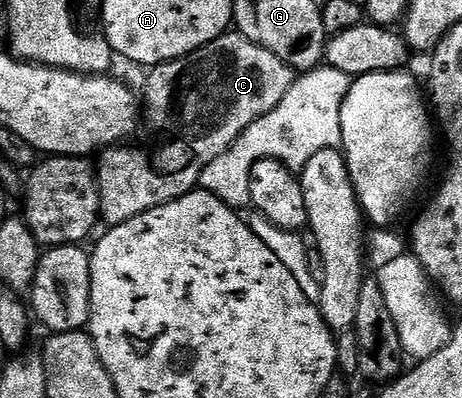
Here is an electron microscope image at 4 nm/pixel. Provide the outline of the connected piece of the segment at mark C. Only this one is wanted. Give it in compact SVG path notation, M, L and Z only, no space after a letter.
M236 32L219 35L214 42L207 43L194 54L176 58L174 62L164 62L152 67L145 78L145 98L143 94L143 122L150 126L161 139L153 146L153 151L136 150L133 144L118 144L102 153L95 162L97 187L101 197L100 219L110 228L123 224L151 208L159 208L171 200L179 200L184 194L198 189L203 168L211 160L223 156L235 140L259 116L267 116L283 96L293 87L295 72L275 52L267 52L259 44L247 40Z

